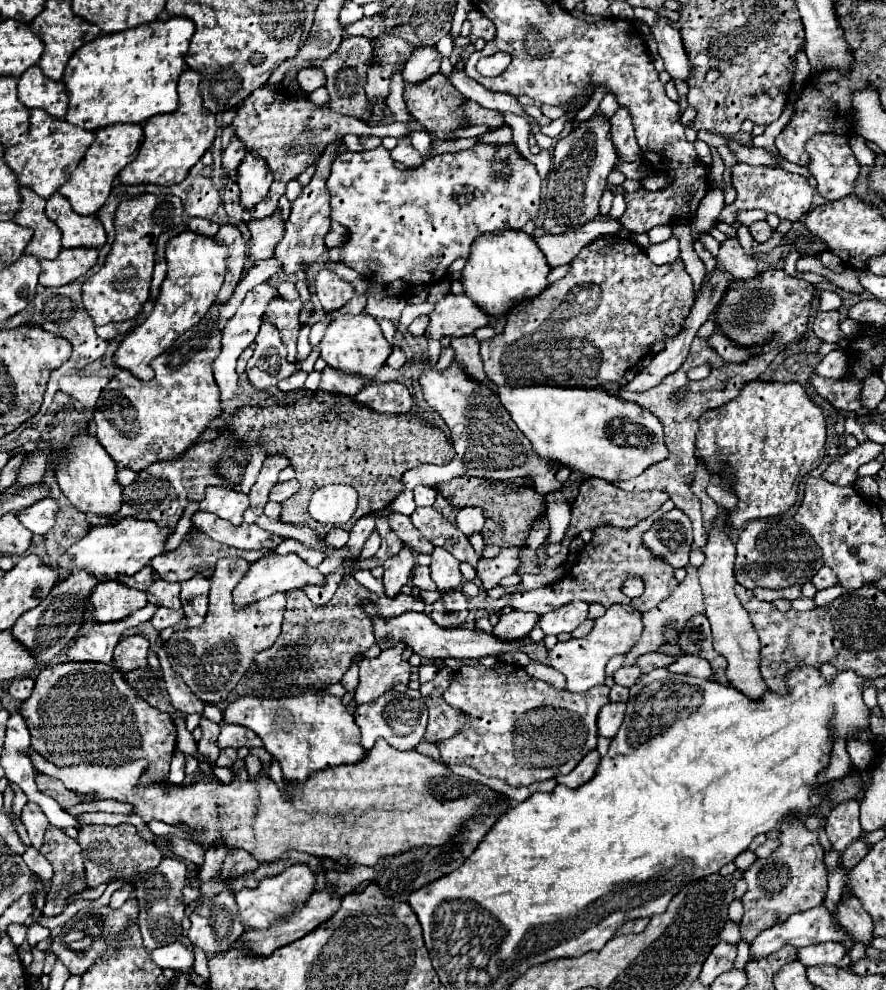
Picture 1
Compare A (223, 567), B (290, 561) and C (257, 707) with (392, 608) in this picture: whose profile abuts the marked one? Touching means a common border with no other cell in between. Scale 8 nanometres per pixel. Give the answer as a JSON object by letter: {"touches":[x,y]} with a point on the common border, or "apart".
{"A":{"touches":[280,630]},"B":{"touches":[294,589]},"C":{"touches":[294,696]}}

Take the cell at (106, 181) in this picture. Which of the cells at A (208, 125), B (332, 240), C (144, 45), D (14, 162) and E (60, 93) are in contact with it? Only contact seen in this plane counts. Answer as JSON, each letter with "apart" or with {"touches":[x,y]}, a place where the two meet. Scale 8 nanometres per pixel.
{"A":{"touches":[137,152]},"B":"apart","C":{"touches":[118,123]},"D":{"touches":[80,161]},"E":"apart"}

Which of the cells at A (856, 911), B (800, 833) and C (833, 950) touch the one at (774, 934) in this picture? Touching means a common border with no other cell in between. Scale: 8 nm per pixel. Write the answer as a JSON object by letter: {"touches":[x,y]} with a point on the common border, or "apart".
{"A":{"touches":[845,927]},"B":{"touches":[784,921]},"C":{"touches":[820,943]}}

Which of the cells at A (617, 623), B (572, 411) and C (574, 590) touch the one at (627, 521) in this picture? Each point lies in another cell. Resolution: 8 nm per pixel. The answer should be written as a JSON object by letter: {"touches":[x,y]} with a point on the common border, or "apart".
{"A":"apart","B":{"touches":[601,479]},"C":{"touches":[632,525]}}

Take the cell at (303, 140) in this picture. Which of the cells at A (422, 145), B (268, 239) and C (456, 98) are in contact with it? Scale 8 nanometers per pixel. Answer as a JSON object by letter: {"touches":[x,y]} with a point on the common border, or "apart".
{"A":{"touches":[414,130]},"B":{"touches":[267,216]},"C":{"touches":[417,122]}}

